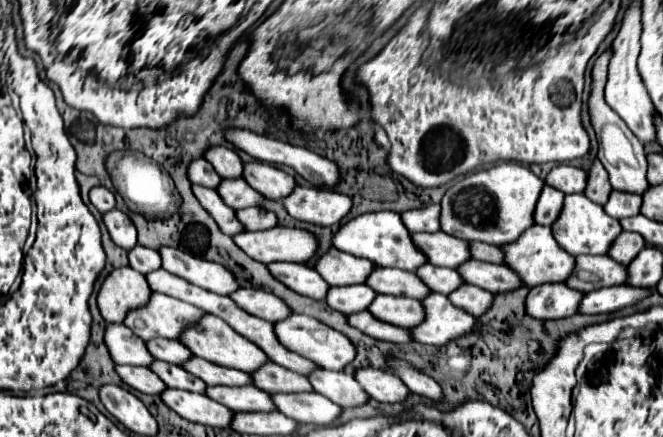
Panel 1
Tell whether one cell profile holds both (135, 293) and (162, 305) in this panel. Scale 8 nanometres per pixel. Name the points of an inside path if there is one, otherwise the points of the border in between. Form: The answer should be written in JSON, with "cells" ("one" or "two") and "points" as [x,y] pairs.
{"cells":"two","points":[[123,323],[124,318],[131,309],[143,307],[144,304],[148,303],[153,291]]}

